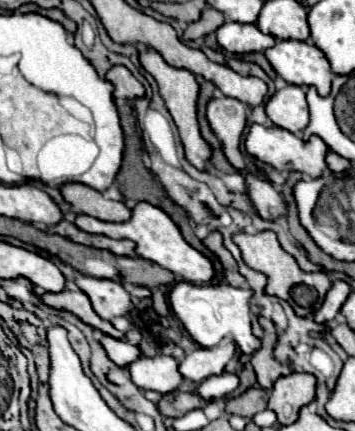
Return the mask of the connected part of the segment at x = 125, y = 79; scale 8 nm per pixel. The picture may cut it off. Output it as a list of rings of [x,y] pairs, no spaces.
[[[113,66],[105,78],[115,86],[115,92],[113,92],[115,98],[133,100],[133,98],[145,96],[145,88],[125,66]]]

